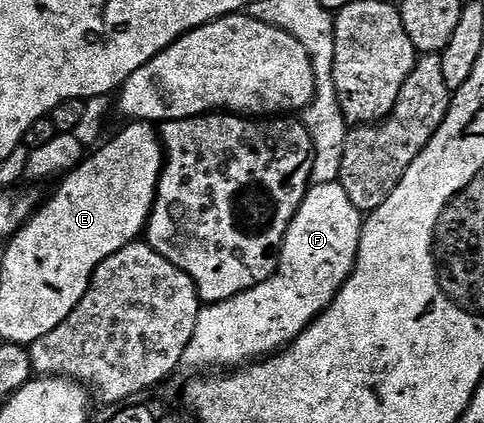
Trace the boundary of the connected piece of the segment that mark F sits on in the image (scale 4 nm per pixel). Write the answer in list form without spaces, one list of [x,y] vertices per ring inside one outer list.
[[[311,184],[286,231],[282,250],[278,254],[278,268],[267,280],[260,282],[260,286],[252,286],[252,290],[244,290],[224,302],[207,304],[199,310],[196,330],[192,330],[192,342],[188,342],[188,350],[184,350],[181,367],[194,372],[190,374],[202,374],[207,370],[237,370],[275,355],[293,344],[306,327],[333,302],[350,277],[358,257],[363,223],[363,213],[352,206],[342,184]]]

